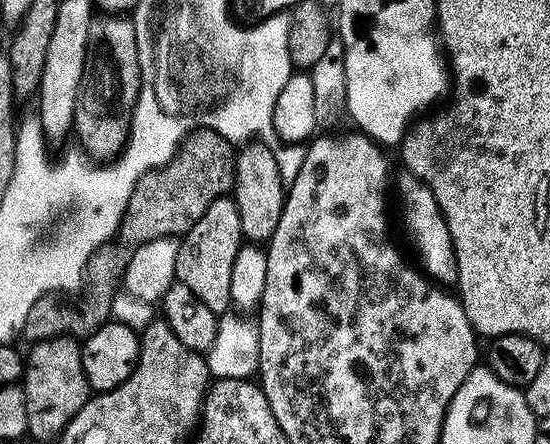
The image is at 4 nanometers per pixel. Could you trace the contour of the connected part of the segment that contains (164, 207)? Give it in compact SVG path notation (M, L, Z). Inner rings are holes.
M203 126L199 130L184 139L168 164L147 172L133 190L121 229L121 236L132 240L132 245L166 236L182 238L212 202L234 189L236 145L212 129Z

